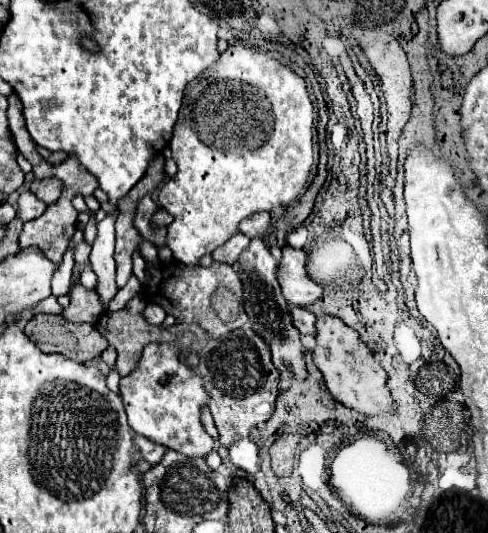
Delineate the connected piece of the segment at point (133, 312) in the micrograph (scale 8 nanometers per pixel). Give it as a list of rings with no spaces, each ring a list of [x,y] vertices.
[[[136,296],[128,302],[126,308],[118,310],[118,312],[102,312],[100,318],[96,320],[94,328],[110,342],[110,346],[116,350],[118,360],[116,360],[116,370],[120,376],[128,376],[140,362],[142,358],[142,350],[146,348],[146,344],[150,342],[162,342],[162,328],[160,326],[152,326],[144,320],[142,310],[146,308],[146,302],[142,296]]]

